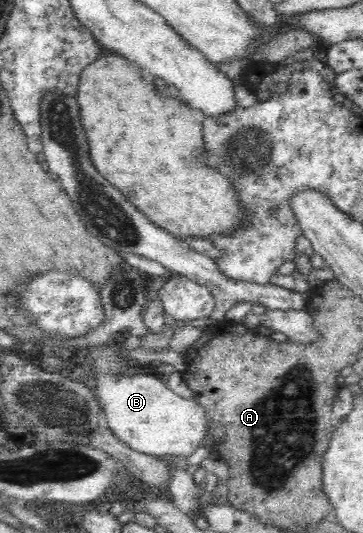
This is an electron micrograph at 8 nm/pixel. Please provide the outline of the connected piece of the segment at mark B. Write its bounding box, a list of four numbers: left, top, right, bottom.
[94,373,211,460]

